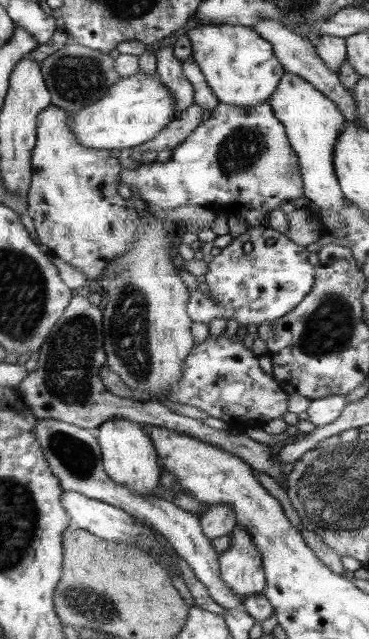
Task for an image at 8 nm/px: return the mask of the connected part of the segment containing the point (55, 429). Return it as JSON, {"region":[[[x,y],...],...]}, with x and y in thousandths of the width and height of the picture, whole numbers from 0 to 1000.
{"region":[[[100,654],[92,674],[119,707],[119,718],[136,737],[160,750],[171,768],[220,772],[244,781],[341,798],[379,818],[420,828],[458,847],[466,859],[504,878],[526,900],[553,914],[564,931],[591,947],[610,953],[664,955],[642,928],[602,906],[593,865],[580,861],[572,844],[553,837],[539,808],[488,797],[472,786],[423,776],[379,775],[358,764],[312,754],[282,737],[274,700],[238,671],[154,656]]]}

